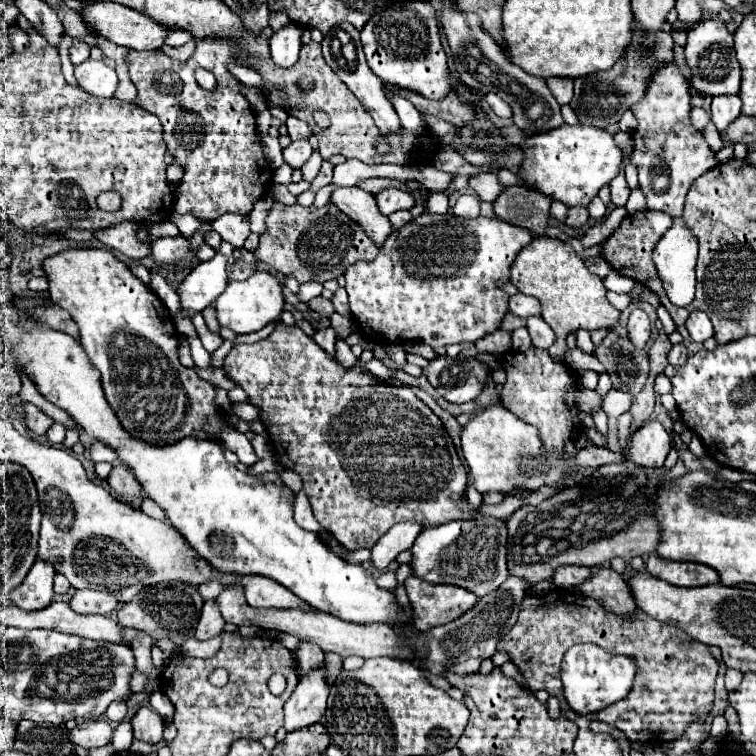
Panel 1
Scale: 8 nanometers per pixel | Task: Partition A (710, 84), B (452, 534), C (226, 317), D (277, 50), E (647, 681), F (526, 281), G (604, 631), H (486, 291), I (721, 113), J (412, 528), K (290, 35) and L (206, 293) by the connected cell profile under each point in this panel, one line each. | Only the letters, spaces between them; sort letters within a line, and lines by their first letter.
A
B
C
D K
E G
F
H
I
J
L

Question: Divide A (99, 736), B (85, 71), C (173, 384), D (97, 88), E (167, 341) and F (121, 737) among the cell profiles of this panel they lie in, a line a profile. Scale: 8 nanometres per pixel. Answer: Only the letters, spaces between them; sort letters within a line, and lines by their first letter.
A
B D
C E
F

